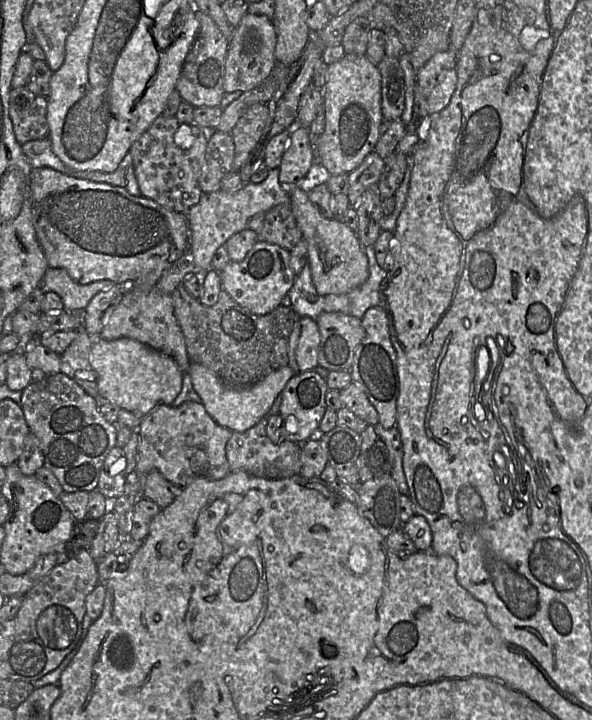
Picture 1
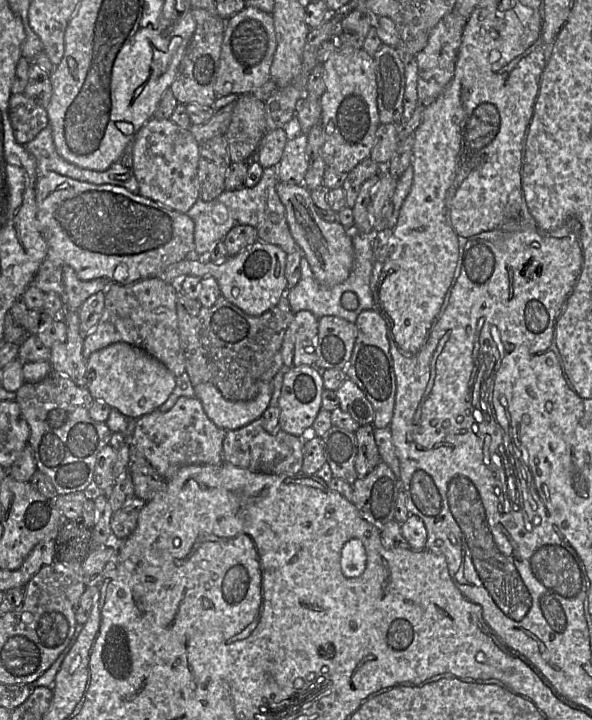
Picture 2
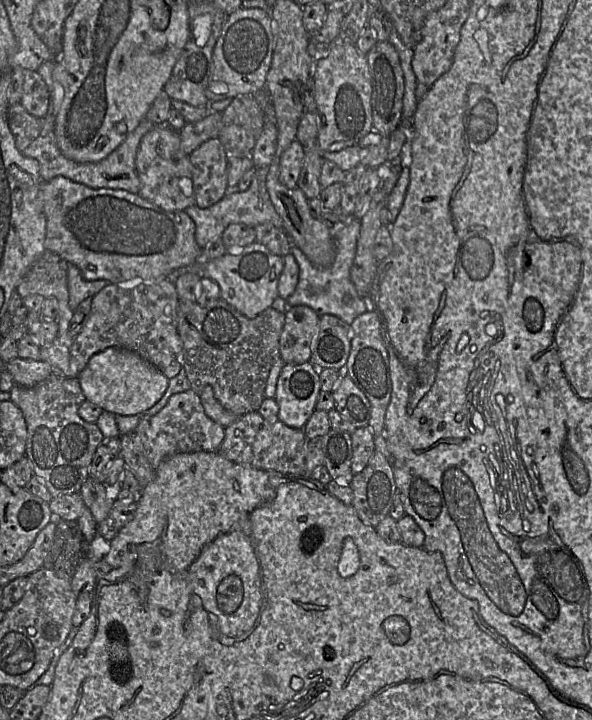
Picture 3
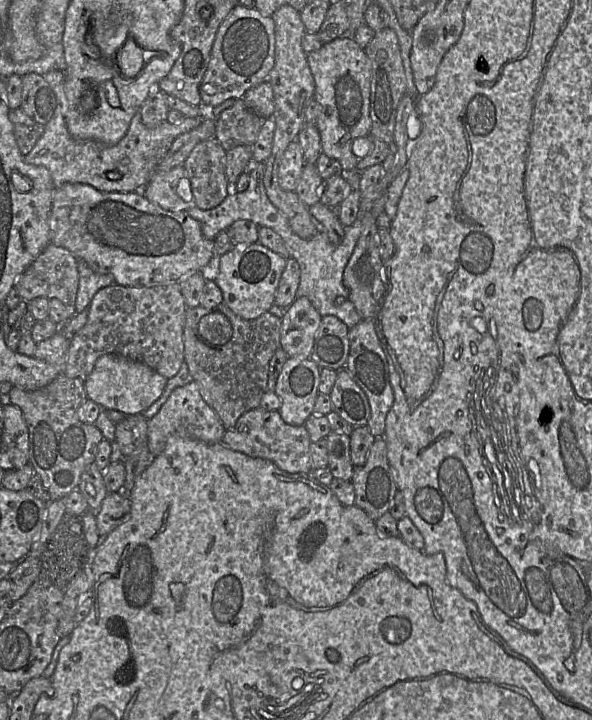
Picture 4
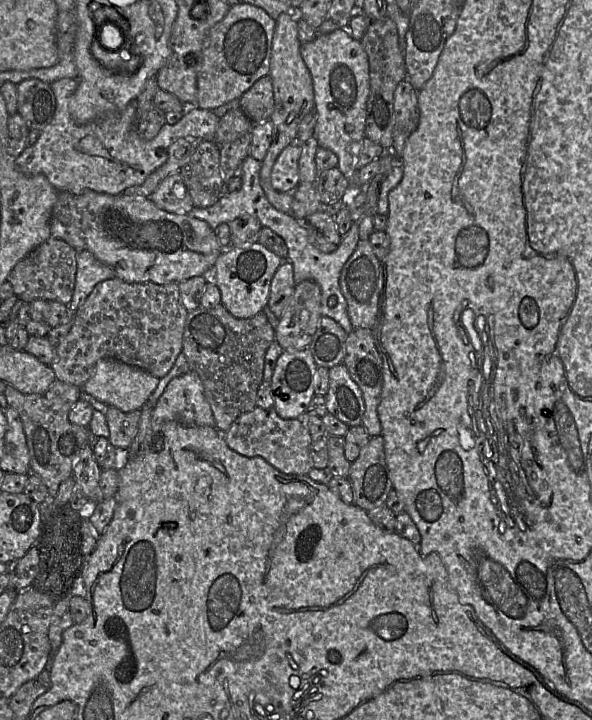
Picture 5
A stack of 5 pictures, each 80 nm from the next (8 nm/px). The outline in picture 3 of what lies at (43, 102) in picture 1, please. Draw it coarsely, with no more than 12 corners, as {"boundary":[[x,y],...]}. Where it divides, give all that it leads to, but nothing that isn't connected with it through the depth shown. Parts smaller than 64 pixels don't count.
{"boundary":[[20,103],[7,115],[16,147],[23,152],[39,135],[43,119]]}

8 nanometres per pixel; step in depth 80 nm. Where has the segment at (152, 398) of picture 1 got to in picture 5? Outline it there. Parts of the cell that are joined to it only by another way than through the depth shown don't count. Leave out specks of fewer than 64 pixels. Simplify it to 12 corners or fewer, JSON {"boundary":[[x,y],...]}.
{"boundary":[[116,359],[82,389],[123,412],[140,410],[159,378]]}

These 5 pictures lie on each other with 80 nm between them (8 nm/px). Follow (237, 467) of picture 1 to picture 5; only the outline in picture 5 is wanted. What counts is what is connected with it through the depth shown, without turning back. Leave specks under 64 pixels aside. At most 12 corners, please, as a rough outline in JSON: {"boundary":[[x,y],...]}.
{"boundary":[[274,407],[239,416],[223,434],[235,452],[285,474],[314,467],[305,418]]}

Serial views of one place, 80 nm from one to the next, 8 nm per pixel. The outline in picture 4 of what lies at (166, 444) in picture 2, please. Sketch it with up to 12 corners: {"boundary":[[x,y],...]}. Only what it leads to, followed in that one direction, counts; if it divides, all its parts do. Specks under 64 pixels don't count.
{"boundary":[[192,381],[148,420],[156,457],[172,435],[208,444],[226,429]]}

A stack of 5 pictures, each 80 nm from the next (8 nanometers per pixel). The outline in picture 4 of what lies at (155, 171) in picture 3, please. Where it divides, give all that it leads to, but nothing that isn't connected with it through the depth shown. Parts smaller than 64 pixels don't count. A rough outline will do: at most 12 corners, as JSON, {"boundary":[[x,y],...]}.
{"boundary":[[184,165],[154,172],[143,196],[171,212],[193,208],[176,192],[187,177]]}

